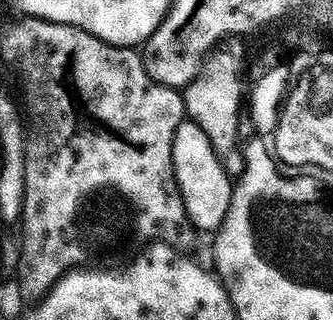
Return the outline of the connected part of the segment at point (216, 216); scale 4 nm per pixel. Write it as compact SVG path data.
M185 122L175 135L173 150L175 163L174 183L179 183L179 192L183 195L183 208L186 219L192 229L200 228L203 232L218 233L225 222L227 211L231 205L233 180L230 180L228 169L217 158L209 138L205 138L205 130L201 126Z

